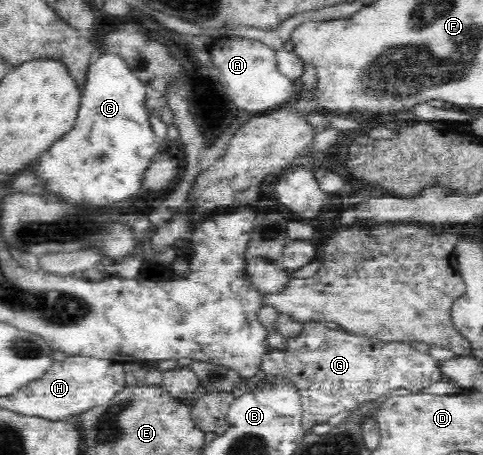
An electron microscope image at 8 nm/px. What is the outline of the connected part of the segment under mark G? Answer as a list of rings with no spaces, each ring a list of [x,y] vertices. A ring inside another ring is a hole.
[[[303,322],[304,329],[290,339],[286,351],[269,350],[261,359],[266,378],[283,373],[293,380],[303,399],[303,427],[310,431],[317,423],[329,421],[341,411],[375,401],[383,395],[421,391],[443,380],[439,362],[415,349],[407,341],[382,341],[341,328],[329,329],[326,322]]]

